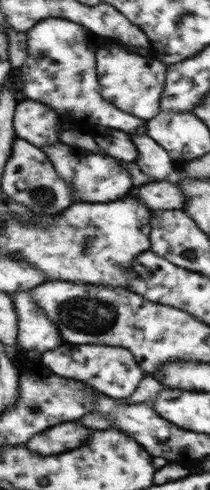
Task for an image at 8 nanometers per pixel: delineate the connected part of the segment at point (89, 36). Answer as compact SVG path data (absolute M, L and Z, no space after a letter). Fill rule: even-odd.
M62 17L46 18L37 22L30 30L26 31L26 51L28 51L28 56L24 58L22 66L17 70L19 72L19 87L22 97L42 102L42 104L54 108L60 114L66 114L66 112L72 112L76 116L78 116L78 112L80 112L80 115L86 114L92 122L96 120L96 124L102 124L102 126L108 126L108 128L116 128L116 130L127 132L129 135L146 134L147 124L144 119L118 110L110 102L102 100L102 96L98 92L100 84L98 82L95 50L102 44L100 40L96 34L85 26L64 20Z

